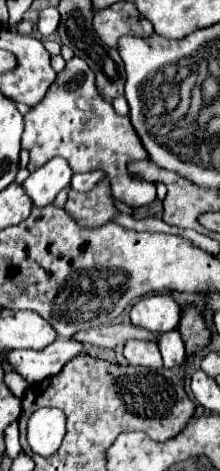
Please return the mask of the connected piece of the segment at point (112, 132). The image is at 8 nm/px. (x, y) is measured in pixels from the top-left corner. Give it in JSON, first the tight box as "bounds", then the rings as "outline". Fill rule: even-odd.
{"bounds":[22,57,156,207],"outline":[[[72,57],[66,63],[66,69],[56,75],[56,81],[50,85],[44,101],[30,107],[24,115],[24,125],[22,149],[28,149],[30,153],[28,171],[36,171],[52,157],[64,157],[74,173],[104,169],[108,173],[114,199],[130,207],[142,207],[156,201],[156,187],[152,183],[134,181],[126,171],[128,161],[148,159],[129,115],[120,117],[112,105],[100,97],[94,85],[94,73],[84,59]]]}

